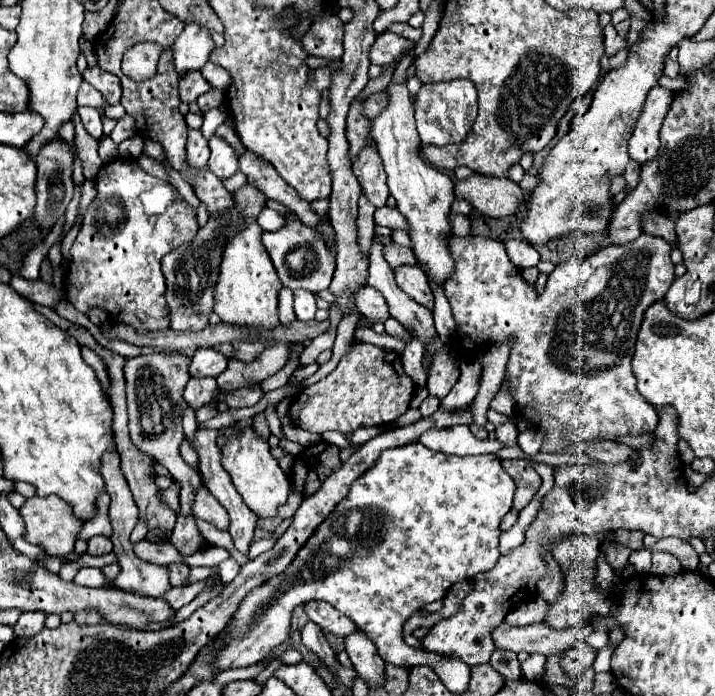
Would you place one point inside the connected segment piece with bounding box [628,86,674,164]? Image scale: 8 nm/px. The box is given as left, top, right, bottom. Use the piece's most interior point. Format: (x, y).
(644, 141)

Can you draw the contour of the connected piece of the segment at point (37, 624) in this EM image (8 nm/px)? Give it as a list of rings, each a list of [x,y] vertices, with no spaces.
[[[24,612],[14,626],[14,632],[20,638],[28,638],[28,636],[38,634],[44,628],[44,622],[46,622],[44,612]]]

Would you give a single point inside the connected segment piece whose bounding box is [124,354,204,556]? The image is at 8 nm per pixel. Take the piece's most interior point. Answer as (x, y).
(154, 383)

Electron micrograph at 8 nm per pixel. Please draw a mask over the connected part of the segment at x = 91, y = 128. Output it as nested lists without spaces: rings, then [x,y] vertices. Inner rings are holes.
[[[78,108],[78,114],[82,118],[84,128],[88,130],[90,136],[94,136],[96,140],[102,138],[102,118],[98,114],[96,108]]]

